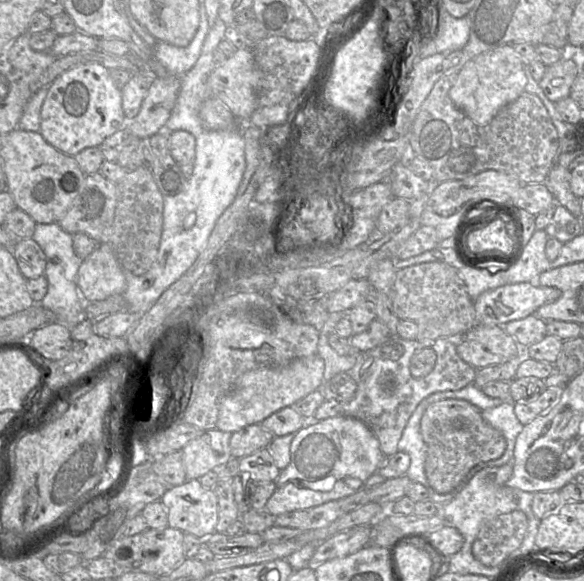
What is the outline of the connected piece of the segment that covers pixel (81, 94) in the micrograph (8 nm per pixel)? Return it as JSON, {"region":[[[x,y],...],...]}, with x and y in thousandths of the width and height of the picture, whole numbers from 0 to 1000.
{"region":[[[166,107],[132,112],[98,133],[84,148],[68,194],[68,231],[99,260],[128,269],[154,253],[170,253],[176,243],[212,220],[217,203],[209,184],[209,162],[188,127],[188,120]]]}

